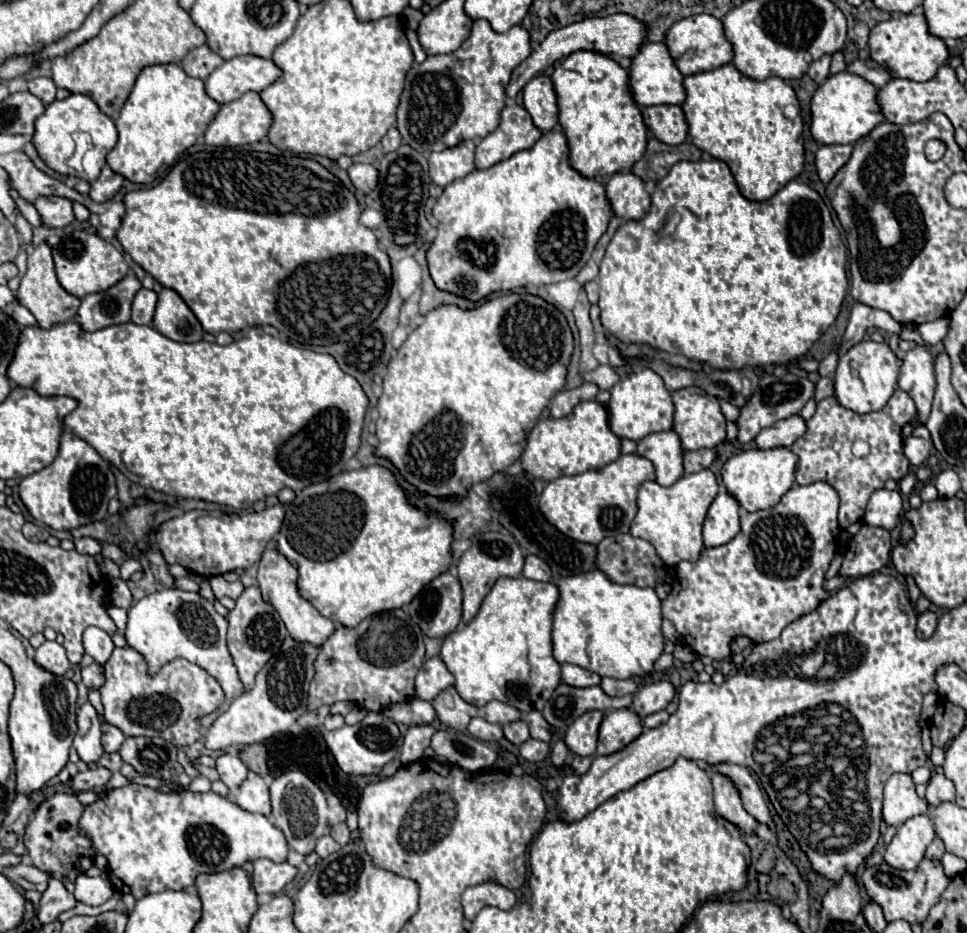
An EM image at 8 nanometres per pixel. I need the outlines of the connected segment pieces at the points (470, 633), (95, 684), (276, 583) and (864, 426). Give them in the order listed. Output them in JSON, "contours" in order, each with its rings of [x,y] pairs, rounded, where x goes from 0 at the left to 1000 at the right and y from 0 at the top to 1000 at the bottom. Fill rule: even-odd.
{"contours":[[[[519,618],[498,644],[498,651],[492,661],[469,678],[465,678],[463,683],[459,683],[455,706],[469,723],[469,736],[476,747],[480,747],[480,751],[498,758],[505,751],[513,749],[538,760],[540,764],[546,764],[550,760],[560,762],[563,753],[569,749],[571,741],[579,732],[579,713],[571,704],[571,655],[575,644],[577,631],[573,625],[548,623],[544,618]]],[[[95,711],[85,717],[85,728],[91,738],[103,738],[108,734],[108,715],[101,711]]],[[[285,588],[273,591],[269,606],[267,606],[267,629],[271,633],[273,644],[279,646],[287,655],[300,683],[306,683],[306,687],[310,687],[310,689],[321,689],[321,691],[333,693],[335,687],[345,678],[347,670],[341,663],[333,661],[316,642],[310,640],[308,629],[306,629],[306,621],[308,621],[306,608],[302,608]]],[[[927,417],[914,438],[898,445],[883,445],[879,438],[867,434],[865,426],[856,426],[846,432],[844,443],[838,451],[834,451],[834,464],[817,479],[819,486],[825,488],[825,505],[823,518],[838,520],[844,516],[852,516],[860,520],[869,531],[869,548],[867,561],[871,567],[877,567],[881,561],[891,558],[898,533],[914,522],[918,513],[931,516],[939,509],[941,496],[933,486],[933,456],[943,451],[947,445],[947,434],[939,421]],[[885,471],[893,471],[900,477],[898,490],[883,490],[881,477]]]]}

